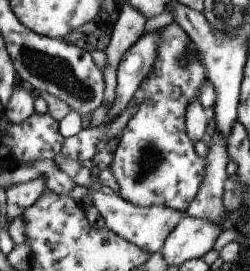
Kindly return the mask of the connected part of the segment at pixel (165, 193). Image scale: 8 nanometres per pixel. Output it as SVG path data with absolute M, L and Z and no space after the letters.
M172 21L168 26L162 26L158 36L160 36L160 42L156 46L156 58L154 58L152 70L138 86L142 102L140 102L138 110L130 117L121 132L115 151L112 154L112 161L107 168L114 176L116 184L118 184L117 194L122 197L122 200L138 207L160 205L185 212L185 208L196 196L200 182L202 182L204 159L194 152L193 142L188 140L188 136L186 136L184 112L186 112L186 106L194 98L200 99L200 86L204 84L207 78L202 72L204 68L200 65L198 58L192 56L190 60L182 62L189 38L181 26Z

